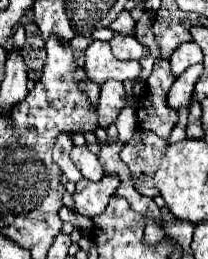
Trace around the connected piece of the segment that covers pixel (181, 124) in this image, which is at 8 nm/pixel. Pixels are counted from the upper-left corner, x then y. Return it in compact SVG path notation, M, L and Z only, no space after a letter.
M181 108L181 110L179 110L179 122L177 122L177 126L173 128L173 132L171 132L171 136L169 136L167 142L169 142L169 144L175 144L175 142L187 138L187 136L185 136L185 126L187 126L187 108Z

